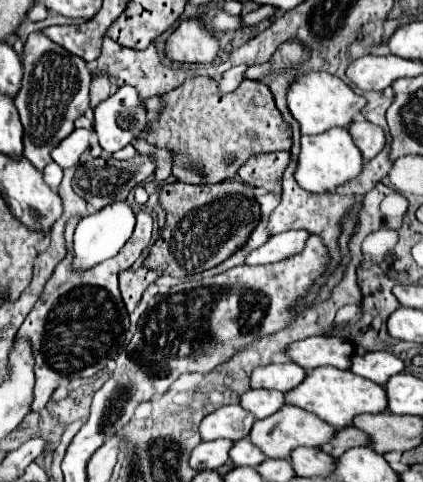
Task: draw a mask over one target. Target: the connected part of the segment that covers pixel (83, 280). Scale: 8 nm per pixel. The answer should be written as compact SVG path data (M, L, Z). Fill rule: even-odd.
M147 209L137 213L137 225L131 239L125 247L111 259L87 269L87 271L71 271L71 259L75 253L71 251L73 231L81 217L71 217L65 225L65 241L67 255L55 267L51 279L47 281L41 299L27 315L21 325L17 337L25 337L31 343L33 359L35 359L35 399L31 403L31 411L41 411L51 399L53 391L61 385L67 385L71 379L91 377L97 371L105 369L109 359L113 359L115 351L123 345L125 335L129 331L129 313L123 307L123 299L119 295L117 275L121 269L131 267L141 251L147 247L153 231L153 215Z

